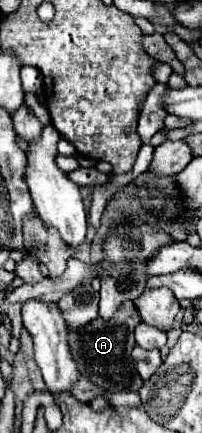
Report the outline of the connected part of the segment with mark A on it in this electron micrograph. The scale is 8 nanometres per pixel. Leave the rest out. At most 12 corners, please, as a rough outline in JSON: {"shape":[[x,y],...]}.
{"shape":[[141,316],[117,318],[69,330],[81,374],[109,392],[139,392],[131,358]]}

